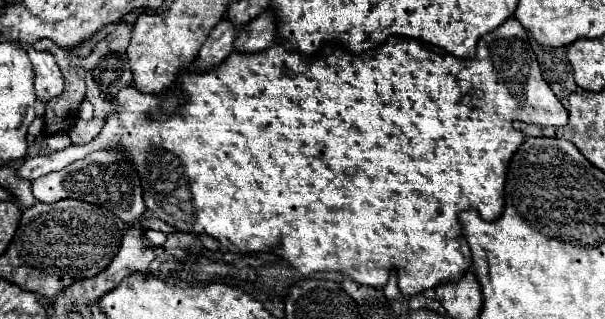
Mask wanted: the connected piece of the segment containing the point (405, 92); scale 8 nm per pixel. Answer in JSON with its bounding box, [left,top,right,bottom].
[17,18,569,296]

